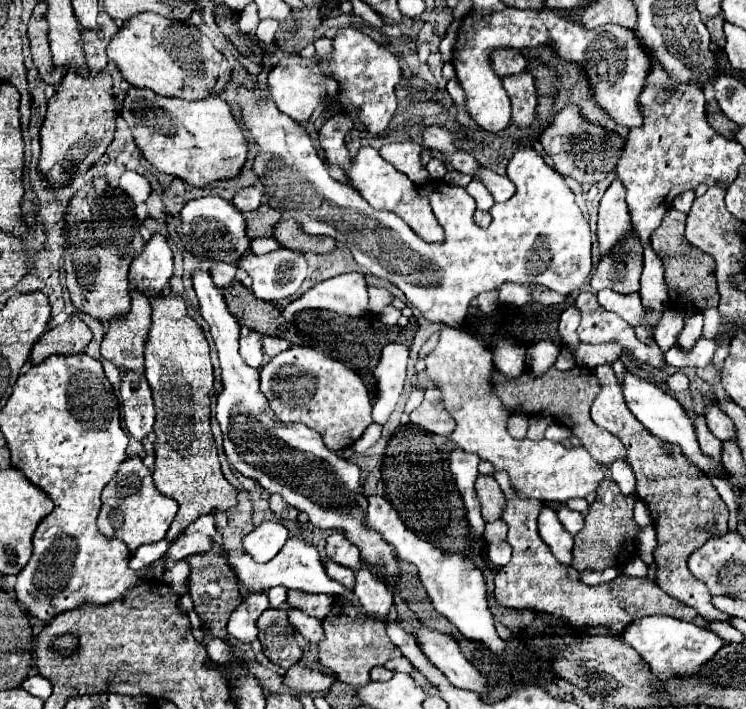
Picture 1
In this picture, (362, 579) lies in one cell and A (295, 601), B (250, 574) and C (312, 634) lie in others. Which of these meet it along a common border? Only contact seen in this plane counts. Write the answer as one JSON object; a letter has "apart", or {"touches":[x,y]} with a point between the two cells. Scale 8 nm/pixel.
{"A":"apart","B":{"touches":[359,602]},"C":"apart"}

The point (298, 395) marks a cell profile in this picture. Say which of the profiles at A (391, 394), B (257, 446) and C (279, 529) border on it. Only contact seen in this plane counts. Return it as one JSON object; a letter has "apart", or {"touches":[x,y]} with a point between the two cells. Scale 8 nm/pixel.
{"A":{"touches":[371,414]},"B":{"touches":[290,422]},"C":"apart"}

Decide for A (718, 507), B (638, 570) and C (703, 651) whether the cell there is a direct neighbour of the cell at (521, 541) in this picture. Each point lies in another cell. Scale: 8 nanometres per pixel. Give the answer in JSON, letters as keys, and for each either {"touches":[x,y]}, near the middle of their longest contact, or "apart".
{"A":{"touches":[682,601]},"B":{"touches":[632,575]},"C":{"touches":[666,615]}}

